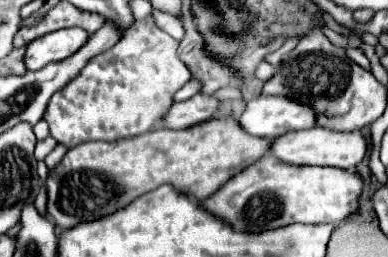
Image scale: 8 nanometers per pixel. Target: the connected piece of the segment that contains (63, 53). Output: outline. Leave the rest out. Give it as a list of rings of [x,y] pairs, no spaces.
[[[65,28],[59,32],[51,32],[49,36],[41,36],[27,46],[25,66],[27,70],[41,70],[51,62],[65,60],[73,56],[83,44],[87,44],[89,34],[83,28]]]

